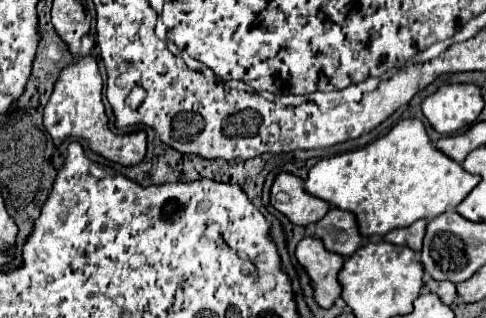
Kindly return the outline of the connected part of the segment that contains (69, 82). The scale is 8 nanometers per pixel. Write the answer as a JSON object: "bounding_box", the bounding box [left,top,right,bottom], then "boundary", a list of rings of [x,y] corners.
{"bounding_box":[43,55,145,165],"boundary":[[[93,55],[79,57],[77,61],[73,61],[59,73],[51,99],[43,111],[43,125],[57,145],[63,139],[67,139],[67,135],[77,137],[77,139],[87,139],[89,147],[95,153],[121,165],[135,165],[145,155],[145,131],[133,131],[129,135],[115,135],[109,129],[109,117],[103,105],[103,79],[99,75],[97,61]]]}

